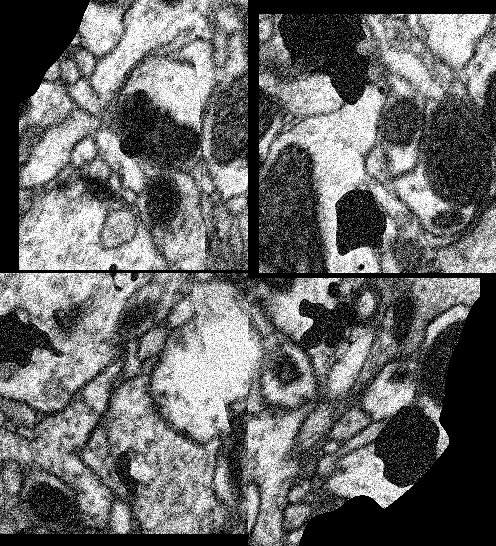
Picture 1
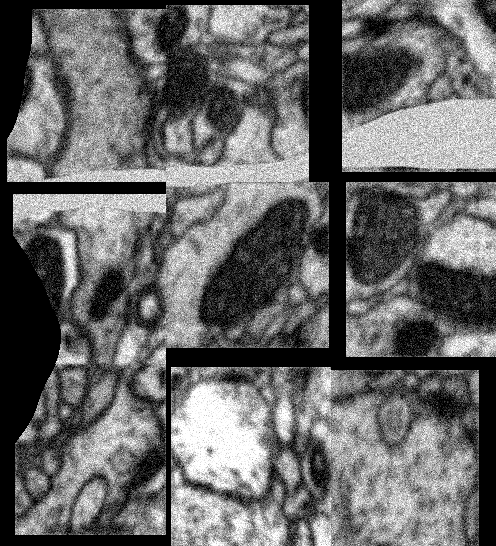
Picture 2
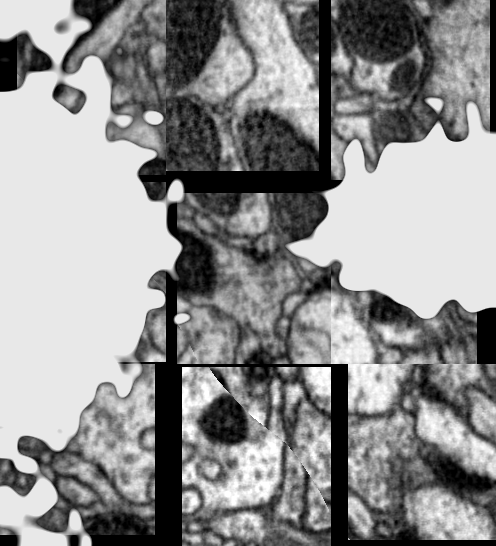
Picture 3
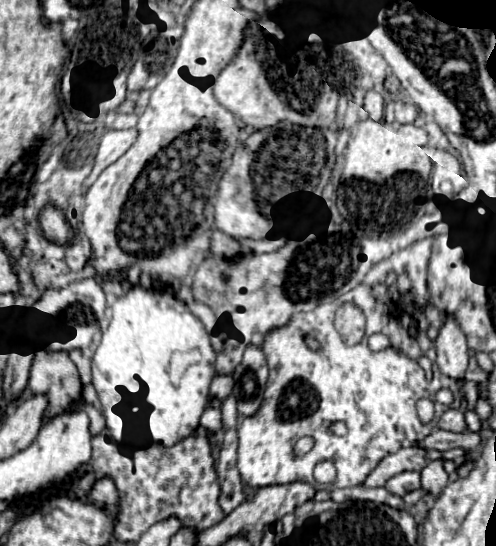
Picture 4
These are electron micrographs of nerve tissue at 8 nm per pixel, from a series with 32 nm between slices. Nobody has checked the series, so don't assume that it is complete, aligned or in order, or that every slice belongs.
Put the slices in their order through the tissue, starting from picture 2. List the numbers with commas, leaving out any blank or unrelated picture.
2, 1, 3, 4

